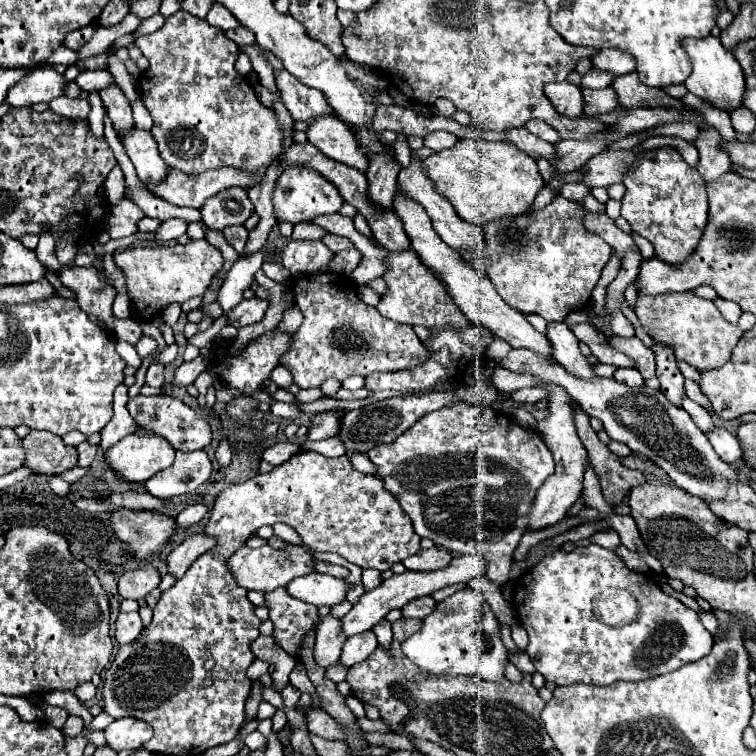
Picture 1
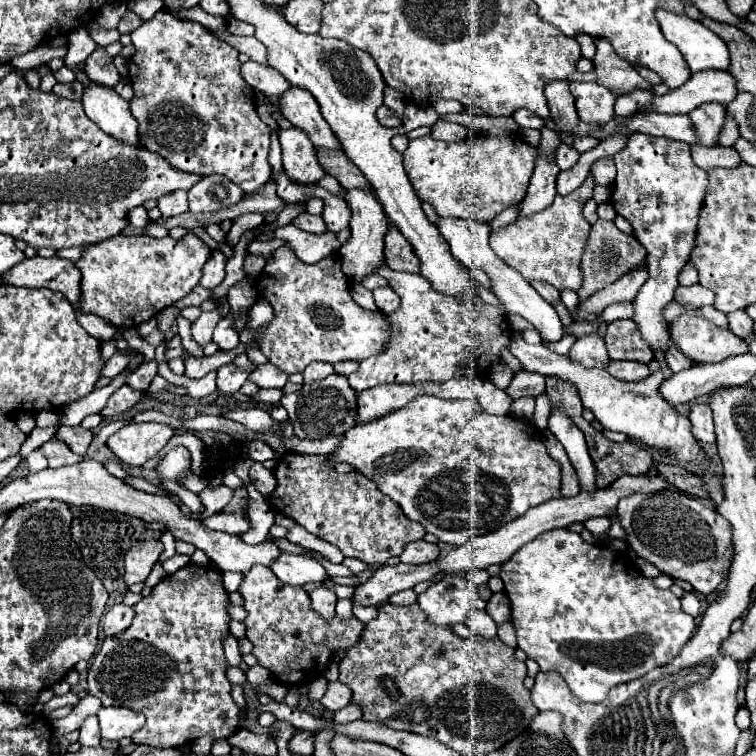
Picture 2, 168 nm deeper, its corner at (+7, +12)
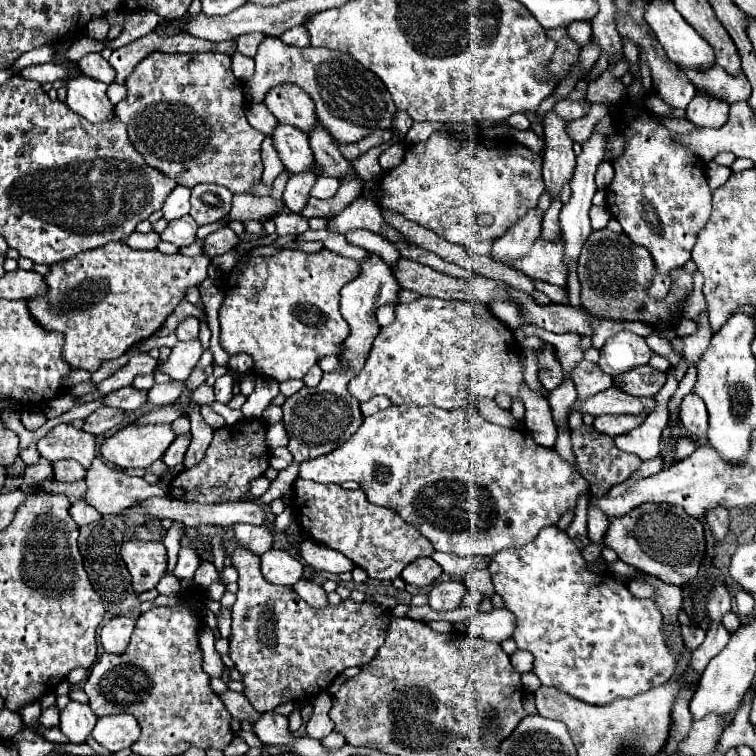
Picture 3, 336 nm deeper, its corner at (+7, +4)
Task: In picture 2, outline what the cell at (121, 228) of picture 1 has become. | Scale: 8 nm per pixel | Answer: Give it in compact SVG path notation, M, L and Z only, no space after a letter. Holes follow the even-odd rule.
M137 206L137 208L127 212L127 226L131 226L131 228L145 228L147 222L149 222L149 218L147 218L147 210L143 206Z

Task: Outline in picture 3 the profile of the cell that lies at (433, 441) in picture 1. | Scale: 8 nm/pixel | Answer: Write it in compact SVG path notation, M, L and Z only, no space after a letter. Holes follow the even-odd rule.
M389 406L381 412L377 412L375 416L365 418L363 424L359 426L359 430L341 448L333 450L329 456L319 456L317 460L307 460L305 464L301 464L299 476L305 478L305 480L319 482L319 484L341 484L341 482L349 482L349 480L357 482L371 504L395 510L407 524L415 526L421 532L421 536L425 536L433 544L435 550L451 552L451 554L457 554L457 556L473 556L473 554L487 554L489 556L489 554L497 554L505 548L521 548L521 546L533 542L541 528L557 524L557 520L563 514L567 514L565 512L567 506L569 506L569 510L575 510L577 498L581 494L589 492L589 484L575 470L573 464L563 460L553 448L537 446L531 440L531 436L527 436L525 432L507 430L507 428L501 428L497 424L491 424L477 410L461 410L461 408L443 410L443 408L437 408L437 406Z

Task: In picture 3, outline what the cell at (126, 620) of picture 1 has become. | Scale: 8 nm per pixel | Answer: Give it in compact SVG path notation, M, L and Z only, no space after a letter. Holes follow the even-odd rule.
M125 616L111 618L99 632L105 652L107 654L123 654L129 646L129 638L131 638L133 628L135 628L135 622Z

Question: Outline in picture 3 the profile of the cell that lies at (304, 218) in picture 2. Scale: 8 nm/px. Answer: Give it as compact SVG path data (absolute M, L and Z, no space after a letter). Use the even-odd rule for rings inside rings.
M279 212L277 216L273 216L273 222L277 224L277 234L279 236L303 234L305 230L309 230L307 218L303 218L301 214L293 214L293 212Z

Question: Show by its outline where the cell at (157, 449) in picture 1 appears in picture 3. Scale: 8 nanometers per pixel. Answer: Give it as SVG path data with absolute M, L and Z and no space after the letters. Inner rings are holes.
M129 424L101 444L101 456L121 468L149 468L159 460L175 432L169 424Z

